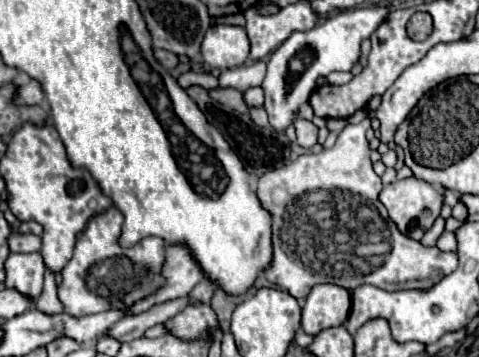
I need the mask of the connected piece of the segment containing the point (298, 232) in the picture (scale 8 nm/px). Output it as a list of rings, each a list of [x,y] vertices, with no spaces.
[[[370,118],[360,124],[346,124],[338,134],[334,148],[320,154],[302,154],[296,160],[272,168],[258,178],[258,198],[266,210],[272,212],[272,244],[274,260],[264,270],[264,276],[292,294],[296,300],[304,300],[306,294],[316,284],[332,282],[342,288],[354,290],[362,284],[370,284],[382,290],[410,290],[410,288],[430,288],[442,276],[452,274],[458,268],[456,252],[442,252],[436,246],[422,246],[418,240],[404,236],[398,226],[390,220],[384,204],[378,200],[382,190],[380,176],[372,170],[370,146],[366,140],[366,130],[370,128]]]

